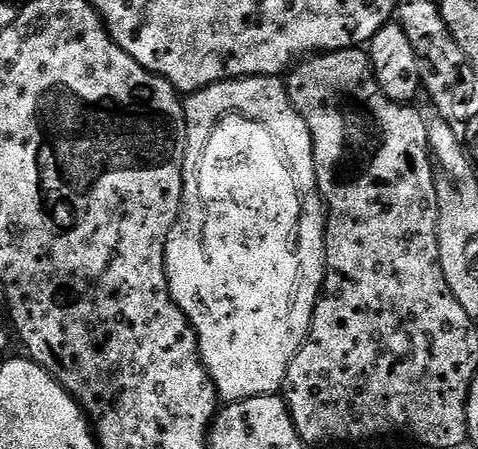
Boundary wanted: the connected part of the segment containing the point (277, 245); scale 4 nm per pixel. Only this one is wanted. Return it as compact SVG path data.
M246 76L243 80L223 80L220 84L211 84L208 88L191 93L184 100L184 116L190 116L192 124L196 124L198 114L212 114L212 112L214 114L222 112L222 114L216 116L218 122L222 122L222 118L230 118L231 116L250 118L251 123L261 123L264 132L266 132L264 136L268 136L268 144L264 144L264 148L254 148L252 150L252 154L254 154L252 156L252 224L244 224L244 256L212 256L204 237L203 219L187 220L187 218L181 218L174 222L174 226L166 238L164 265L166 266L166 278L168 279L168 289L172 295L172 301L180 307L182 314L191 322L192 329L196 331L198 346L200 347L200 361L204 364L213 386L216 387L217 397L224 402L235 402L255 396L270 396L279 393L284 386L284 371L288 369L290 362L296 357L298 350L304 345L304 341L308 339L308 332L312 328L312 315L316 309L316 304L320 300L320 290L324 286L324 273L326 271L324 267L324 221L326 219L326 209L316 185L312 135L304 119L300 117L300 112L290 102L288 89L283 79L275 76Z

